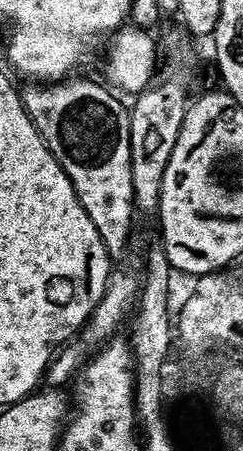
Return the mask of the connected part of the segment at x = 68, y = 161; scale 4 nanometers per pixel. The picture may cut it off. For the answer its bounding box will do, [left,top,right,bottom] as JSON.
[21,76,136,260]

